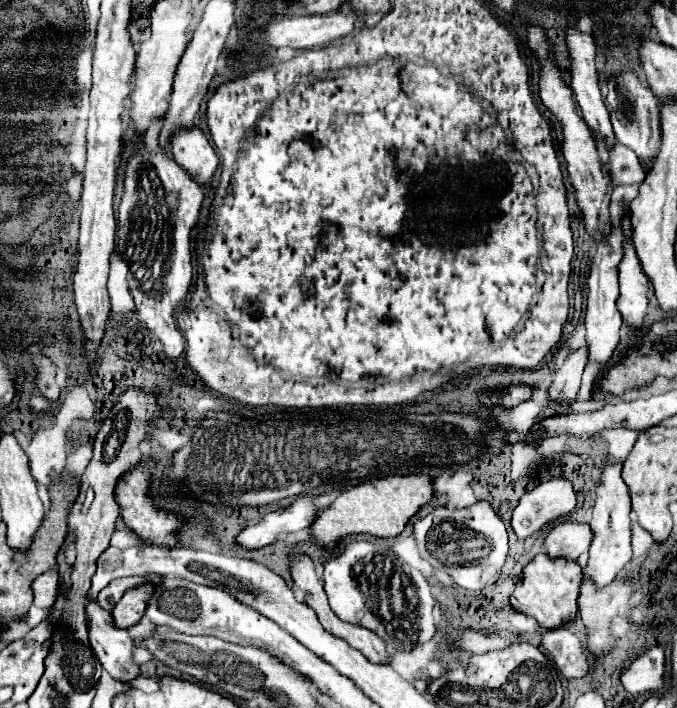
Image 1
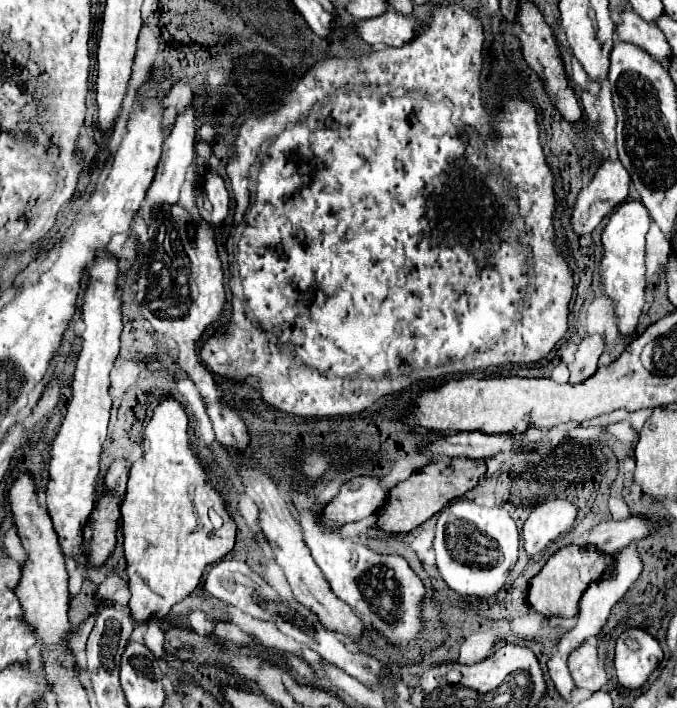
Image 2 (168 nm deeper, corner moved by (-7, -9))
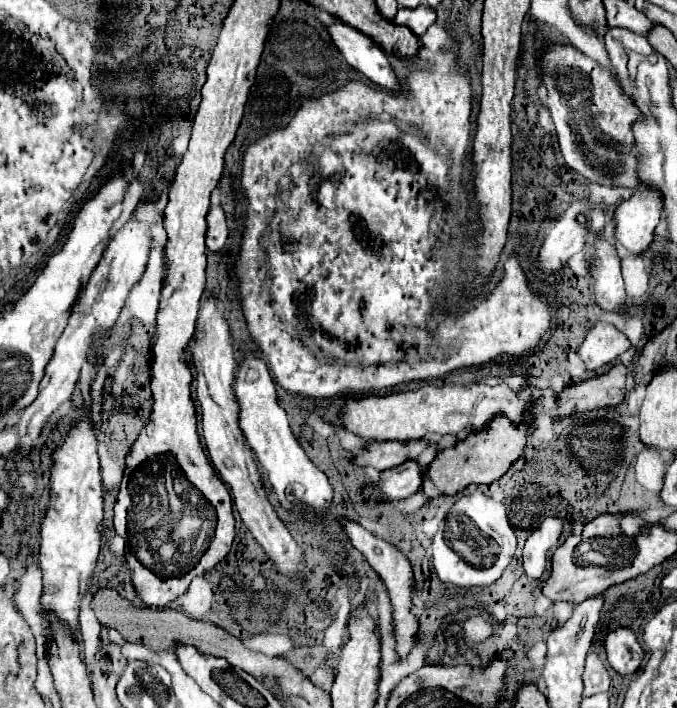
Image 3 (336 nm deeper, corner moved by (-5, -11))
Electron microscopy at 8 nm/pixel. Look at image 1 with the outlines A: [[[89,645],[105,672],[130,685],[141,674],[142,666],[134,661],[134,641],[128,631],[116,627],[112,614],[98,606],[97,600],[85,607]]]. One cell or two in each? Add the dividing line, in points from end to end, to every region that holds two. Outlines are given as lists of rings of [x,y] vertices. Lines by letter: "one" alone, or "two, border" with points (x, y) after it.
A: one

